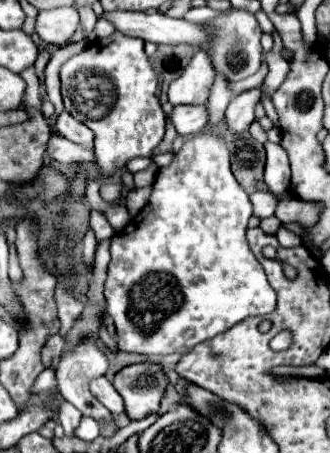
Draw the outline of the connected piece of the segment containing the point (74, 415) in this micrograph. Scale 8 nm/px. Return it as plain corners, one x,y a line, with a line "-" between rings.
63,403
57,421
61,423
67,437
75,437
75,429
79,425
79,419
81,419
81,411
75,409
71,403

